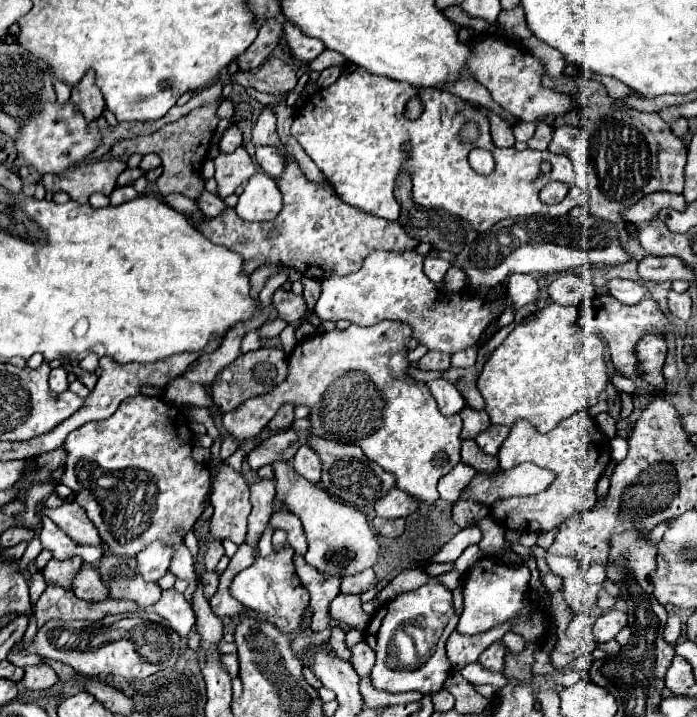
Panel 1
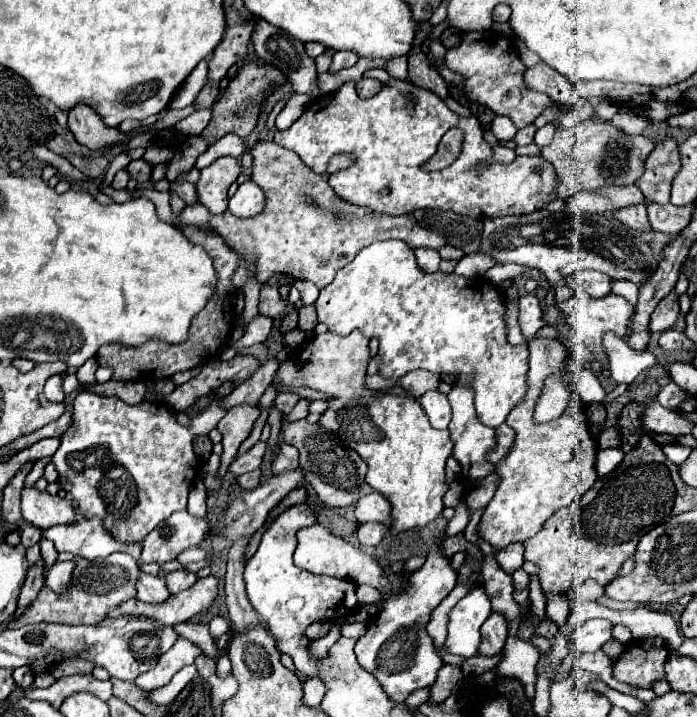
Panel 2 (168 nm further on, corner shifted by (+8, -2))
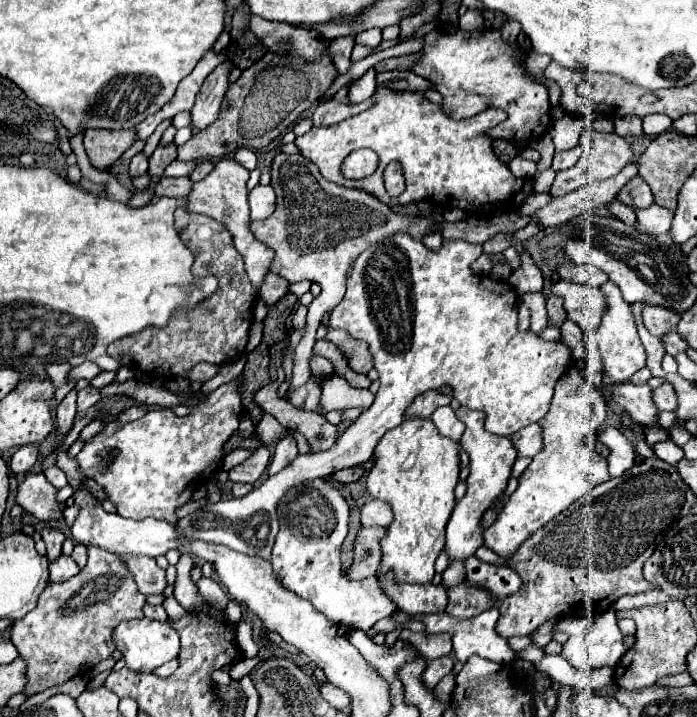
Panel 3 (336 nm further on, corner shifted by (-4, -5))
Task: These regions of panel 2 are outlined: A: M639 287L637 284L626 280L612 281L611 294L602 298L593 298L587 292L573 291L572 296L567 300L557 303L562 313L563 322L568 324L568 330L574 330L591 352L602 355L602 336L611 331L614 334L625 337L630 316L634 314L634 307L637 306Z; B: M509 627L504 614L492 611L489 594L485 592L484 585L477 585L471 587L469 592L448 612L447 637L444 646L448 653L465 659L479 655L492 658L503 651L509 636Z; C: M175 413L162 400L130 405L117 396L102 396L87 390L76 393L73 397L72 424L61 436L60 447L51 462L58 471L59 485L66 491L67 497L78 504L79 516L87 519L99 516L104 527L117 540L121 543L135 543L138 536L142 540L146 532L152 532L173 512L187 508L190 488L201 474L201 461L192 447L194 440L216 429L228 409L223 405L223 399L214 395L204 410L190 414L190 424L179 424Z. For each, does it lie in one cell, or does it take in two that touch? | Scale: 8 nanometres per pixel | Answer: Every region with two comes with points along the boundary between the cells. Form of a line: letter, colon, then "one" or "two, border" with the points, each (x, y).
A: two, border (611, 293), (622, 296), (633, 307)
B: two, border (492, 611), (480, 627), (479, 654)
C: one

